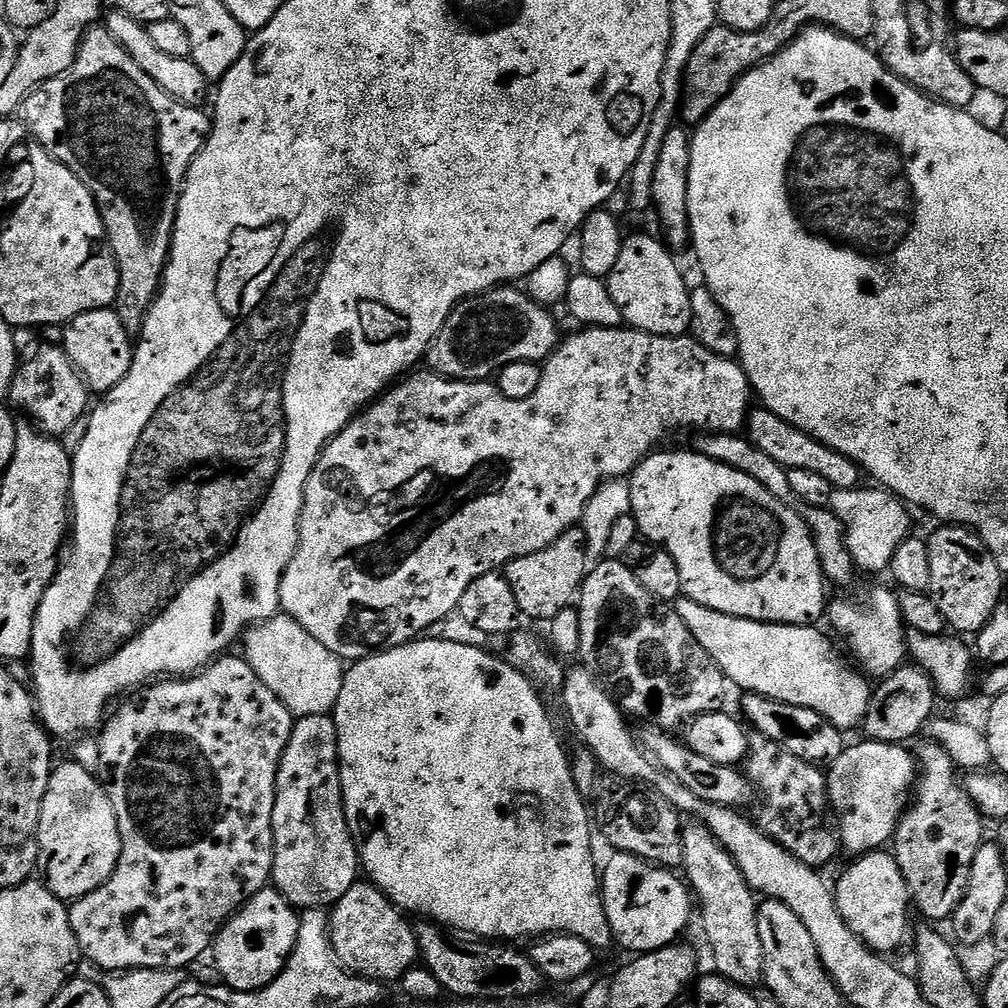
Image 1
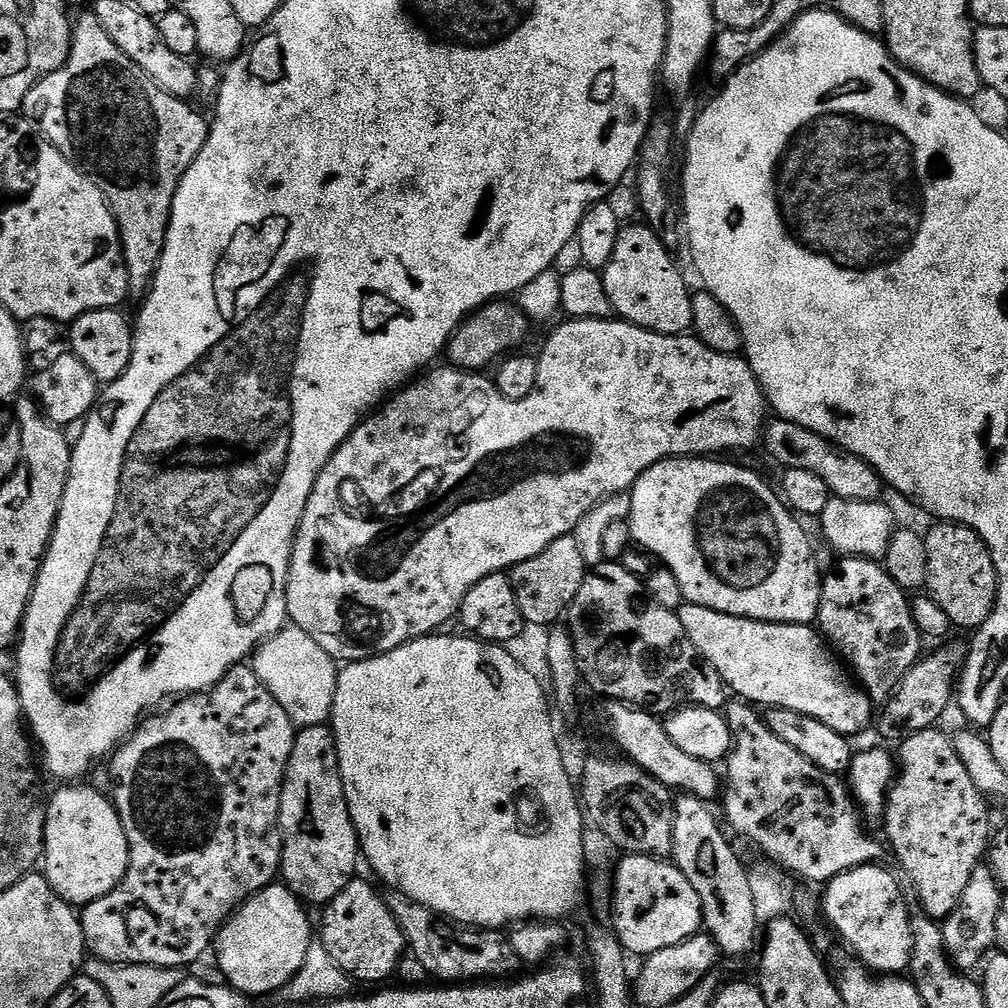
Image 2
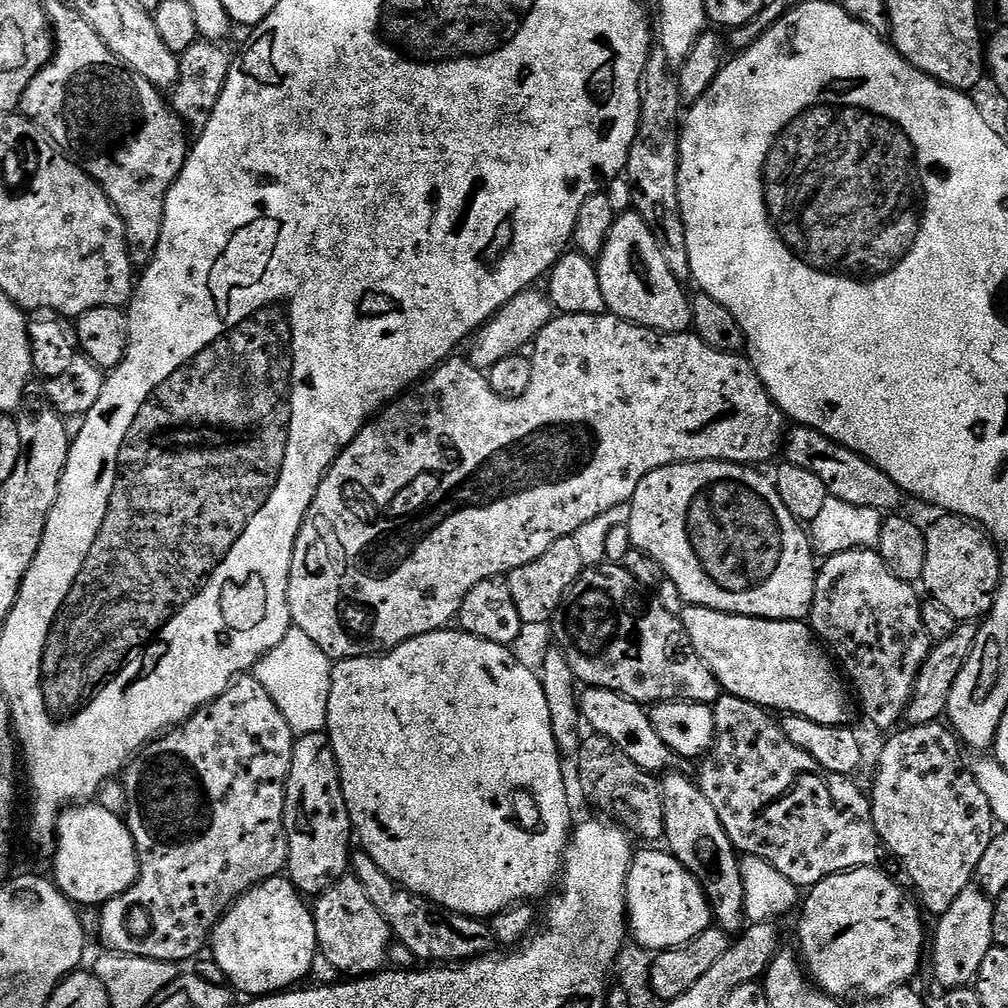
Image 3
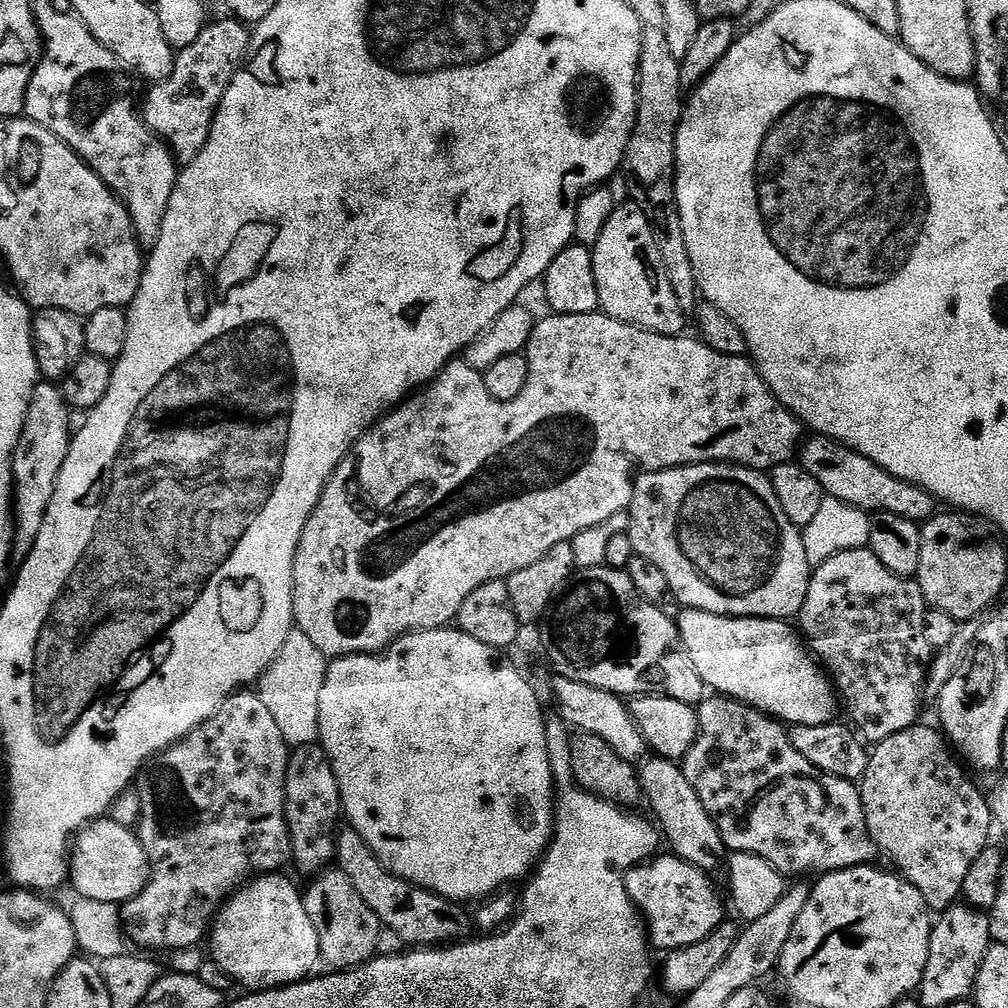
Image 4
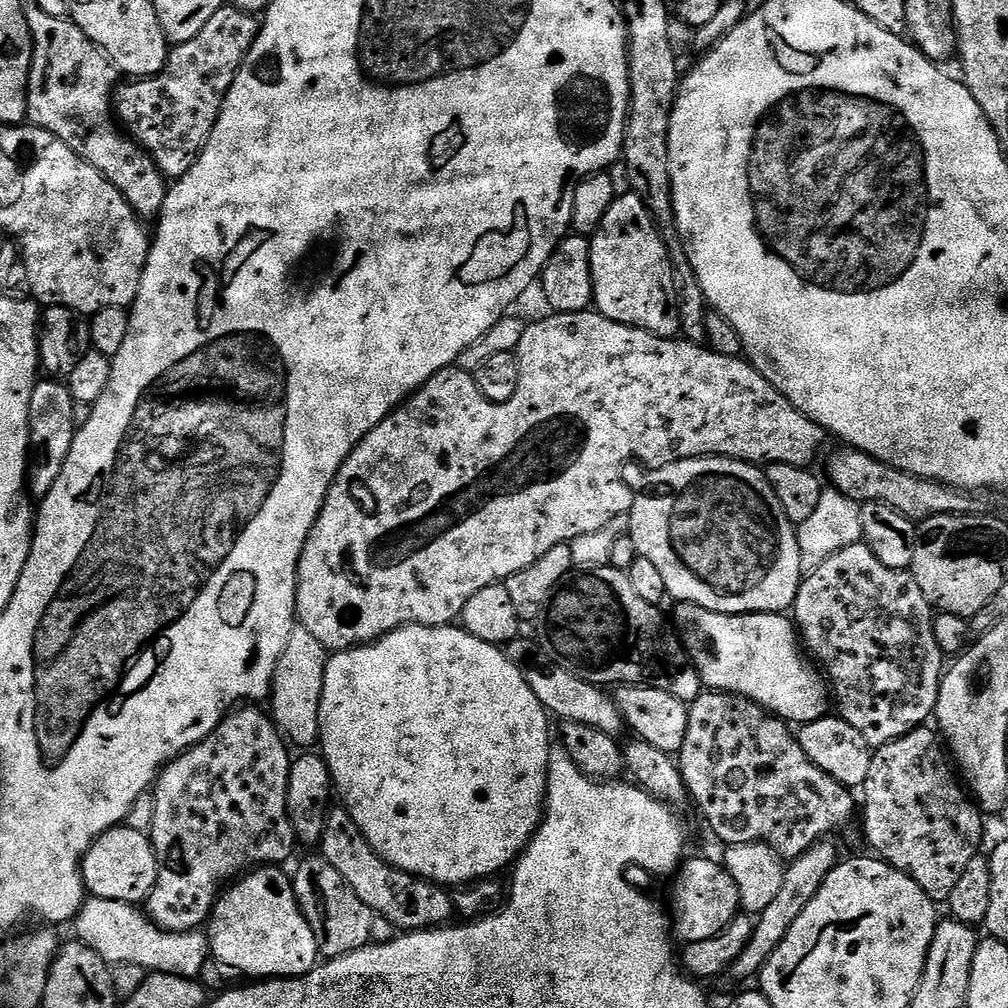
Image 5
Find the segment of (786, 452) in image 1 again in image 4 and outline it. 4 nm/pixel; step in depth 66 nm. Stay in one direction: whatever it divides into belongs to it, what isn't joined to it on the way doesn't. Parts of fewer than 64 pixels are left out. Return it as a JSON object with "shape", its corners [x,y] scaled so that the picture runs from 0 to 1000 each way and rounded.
{"shape":[[[806,431],[803,434],[803,437],[801,434],[797,438],[793,445],[792,456],[801,468],[812,474],[818,493],[839,498],[862,510],[882,508],[910,518],[920,517],[926,511],[927,494],[919,486],[887,474],[887,470],[875,466],[875,462],[863,458],[863,454],[851,450],[840,440],[832,440],[830,437],[813,431]]]}

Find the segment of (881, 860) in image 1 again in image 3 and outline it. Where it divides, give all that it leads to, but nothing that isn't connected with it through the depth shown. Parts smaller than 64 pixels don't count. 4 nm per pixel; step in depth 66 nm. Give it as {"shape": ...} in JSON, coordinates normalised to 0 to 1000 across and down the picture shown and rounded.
{"shape":[[[867,860],[832,865],[812,875],[797,890],[792,944],[810,979],[823,988],[838,990],[848,984],[854,984],[852,987],[857,990],[877,988],[905,974],[913,960],[913,947],[919,944],[914,902],[904,888],[901,890],[879,866],[873,864],[872,860]]]}

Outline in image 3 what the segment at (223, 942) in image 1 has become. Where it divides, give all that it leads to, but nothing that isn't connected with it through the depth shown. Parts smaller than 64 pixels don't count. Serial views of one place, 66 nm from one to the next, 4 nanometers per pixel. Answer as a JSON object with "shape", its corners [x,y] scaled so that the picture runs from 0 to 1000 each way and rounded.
{"shape":[[[281,868],[253,877],[243,889],[237,889],[226,906],[214,916],[214,921],[208,930],[209,951],[214,952],[216,958],[220,958],[226,976],[235,985],[243,984],[243,989],[246,990],[277,986],[297,977],[301,973],[298,971],[309,965],[314,947],[315,938],[310,901],[307,894],[290,878],[290,874]]]}

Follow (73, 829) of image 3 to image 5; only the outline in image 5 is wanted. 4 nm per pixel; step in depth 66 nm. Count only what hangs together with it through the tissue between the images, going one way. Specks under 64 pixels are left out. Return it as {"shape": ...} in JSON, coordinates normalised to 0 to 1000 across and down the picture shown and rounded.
{"shape":[[[127,820],[110,821],[91,836],[81,854],[83,880],[97,891],[139,899],[153,883],[157,871],[157,855],[150,832],[146,828],[139,829],[137,822]]]}

